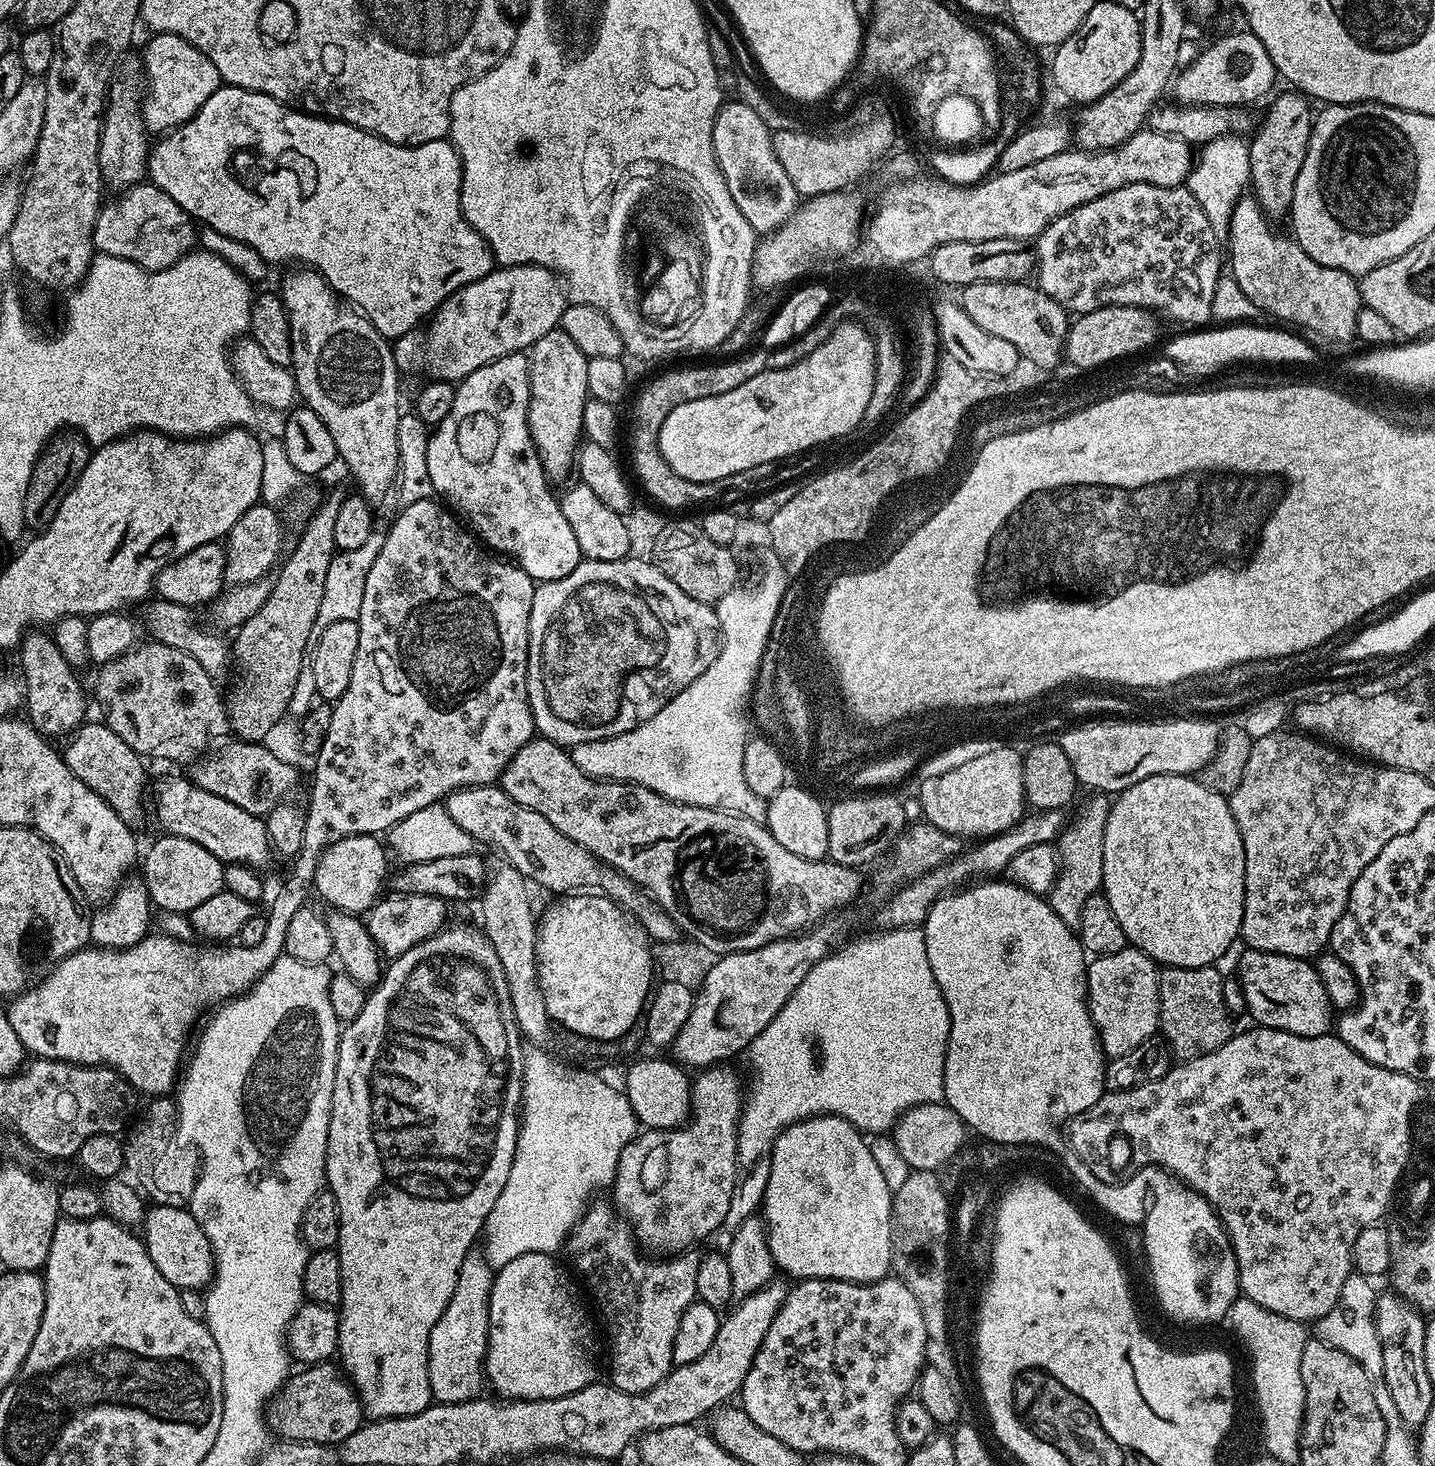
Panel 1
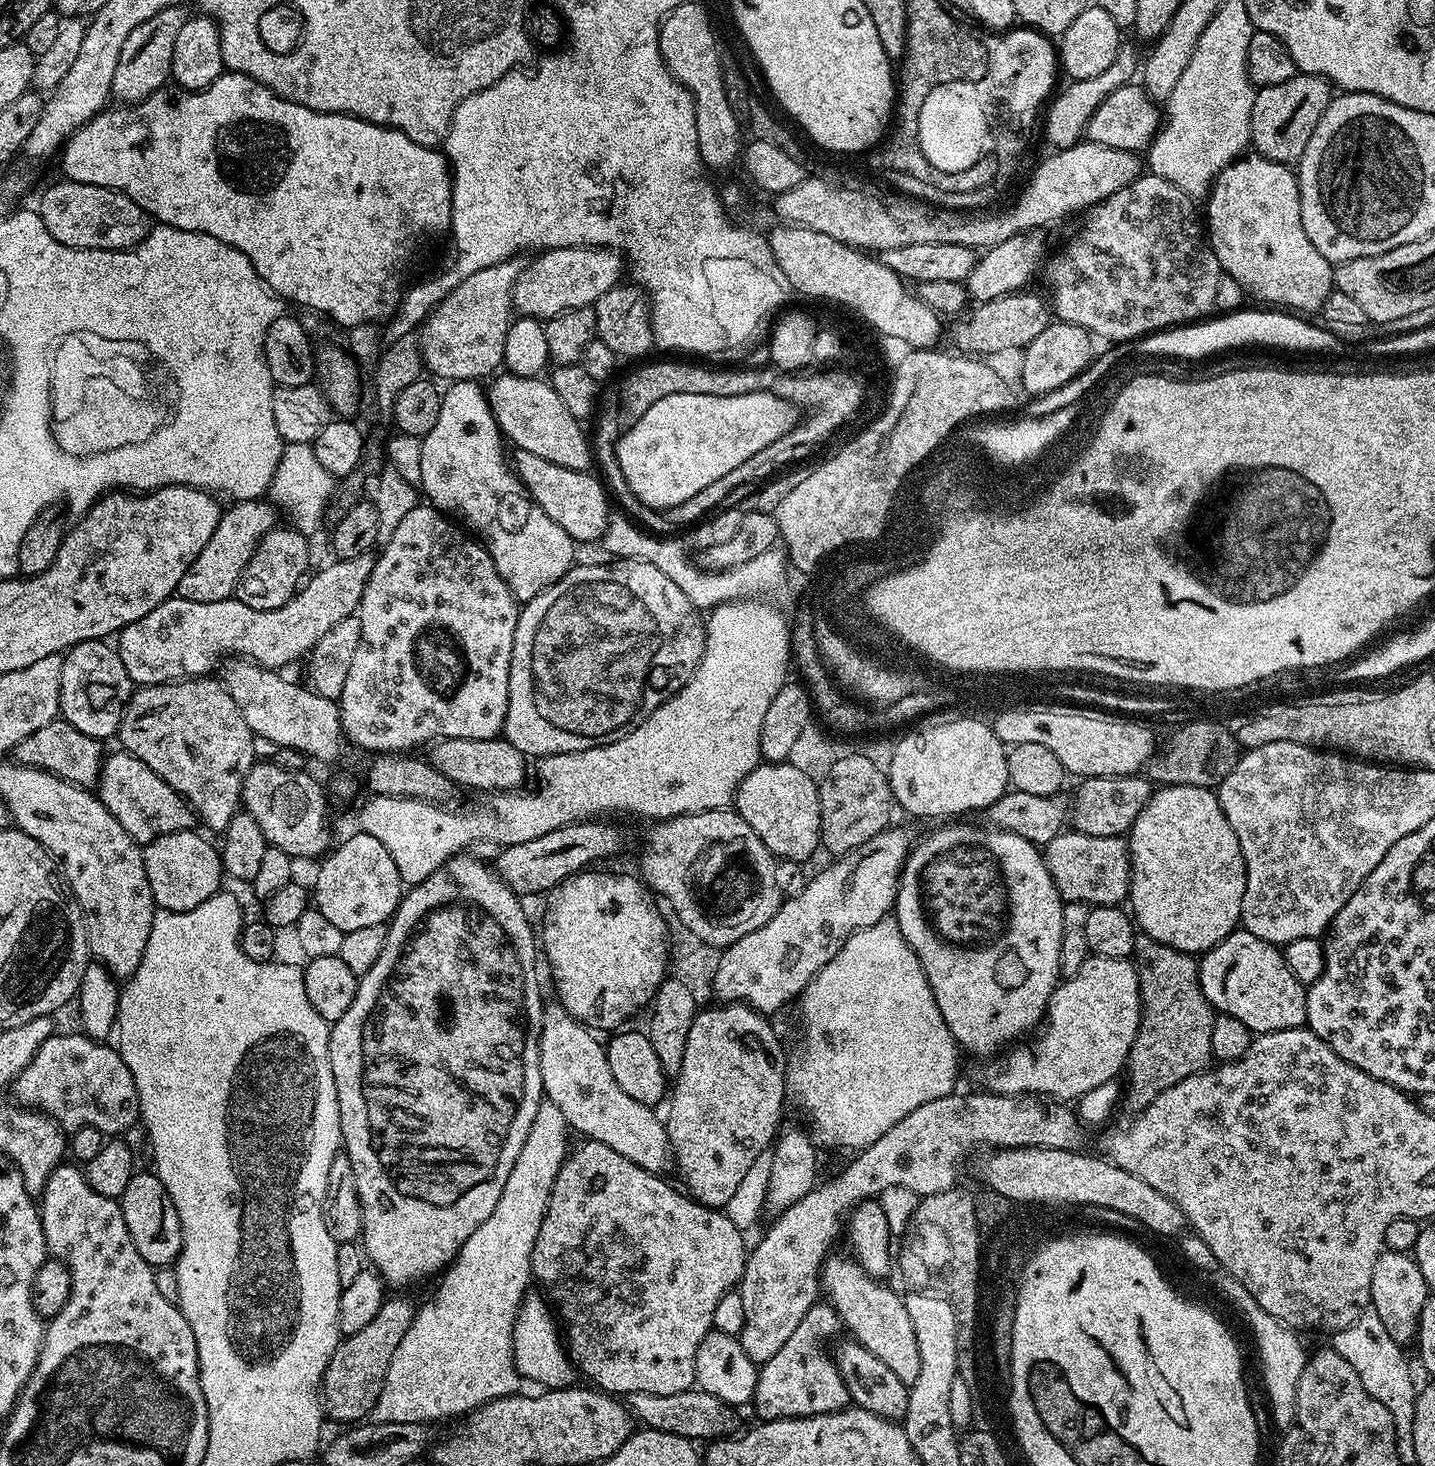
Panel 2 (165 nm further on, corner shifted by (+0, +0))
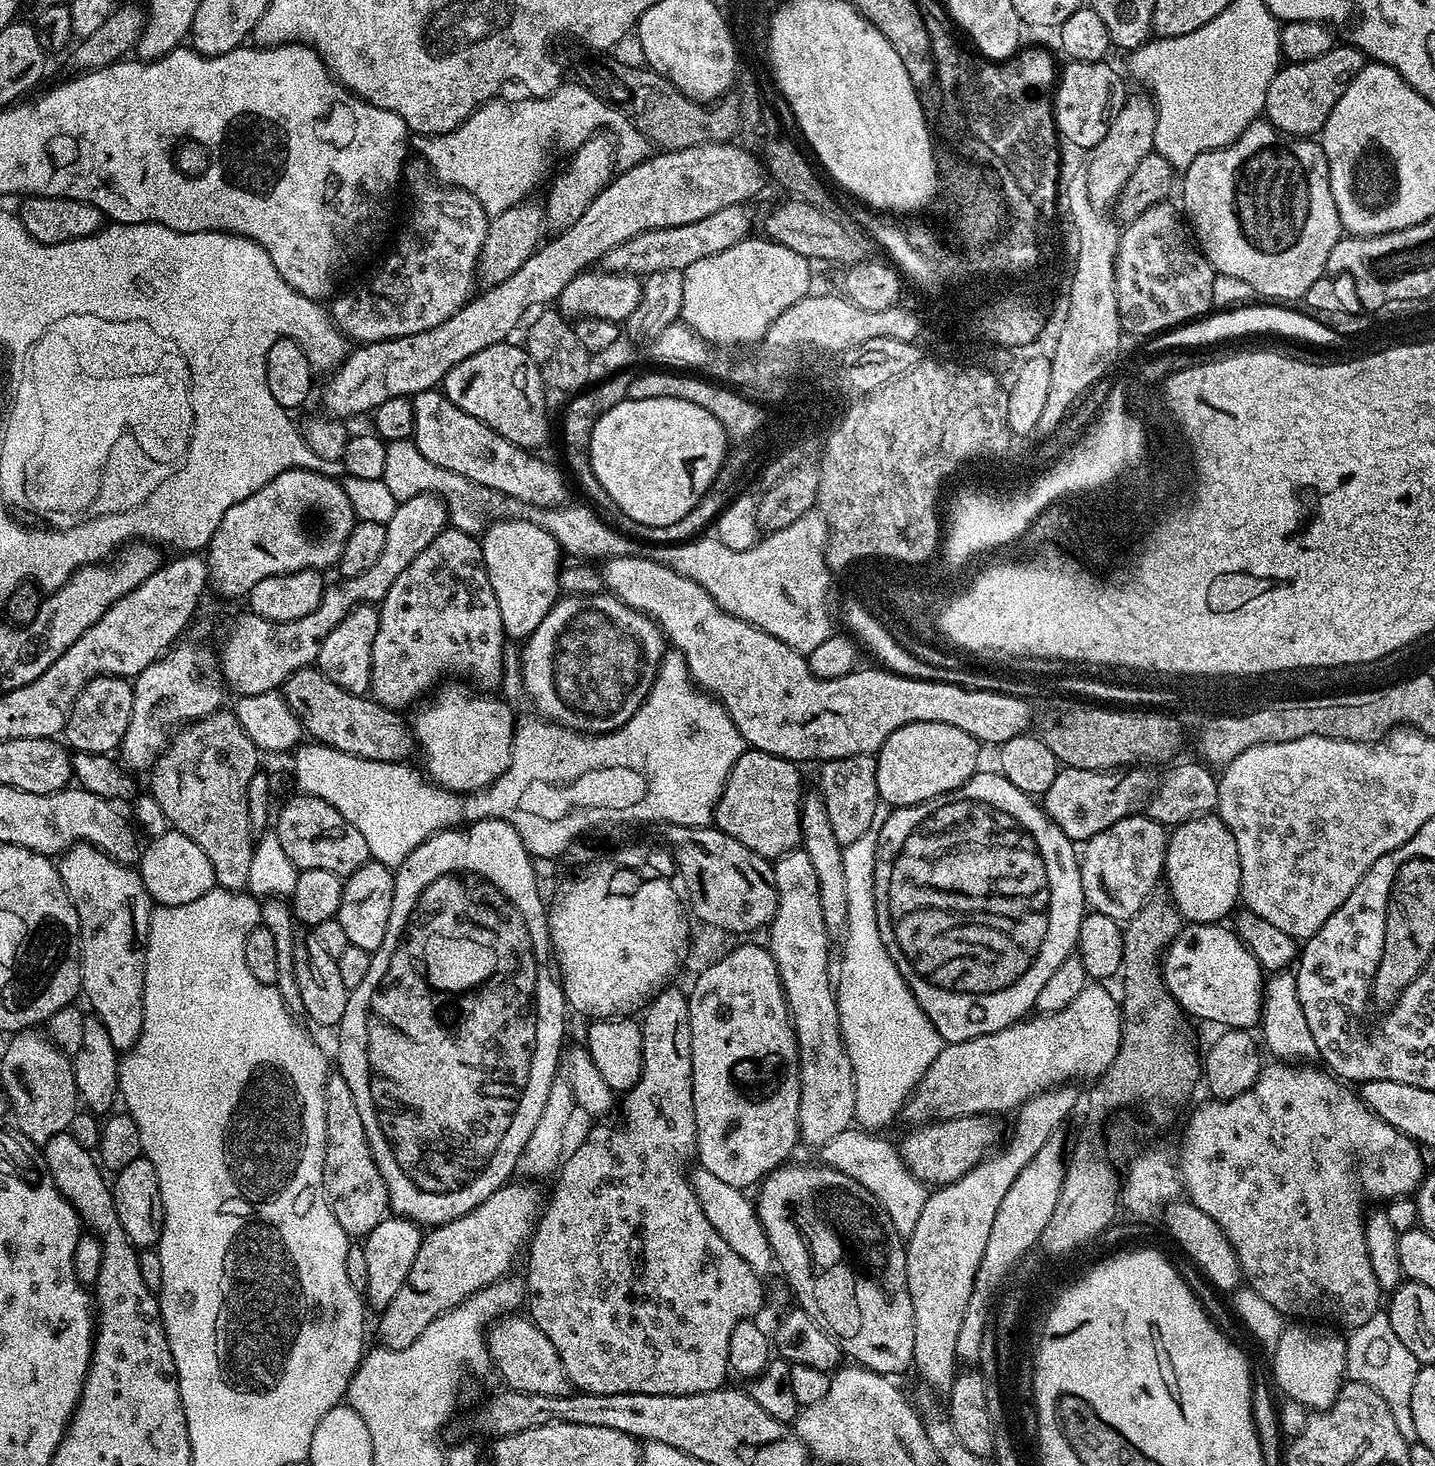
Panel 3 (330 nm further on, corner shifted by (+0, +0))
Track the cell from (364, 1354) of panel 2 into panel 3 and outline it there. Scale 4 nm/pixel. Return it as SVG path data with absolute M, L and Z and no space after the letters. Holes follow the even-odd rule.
M509 1182L501 1186L486 1202L474 1206L470 1214L445 1224L429 1227L421 1235L418 1254L402 1290L394 1294L390 1306L379 1313L380 1340L385 1348L405 1348L442 1314L470 1298L496 1280L505 1279L516 1259L521 1259L542 1212L540 1192L535 1183Z

